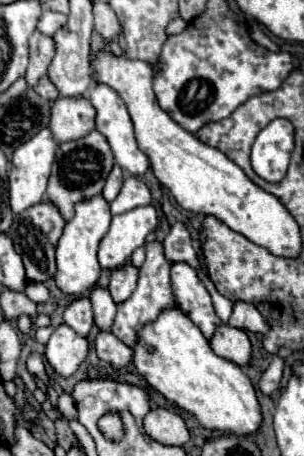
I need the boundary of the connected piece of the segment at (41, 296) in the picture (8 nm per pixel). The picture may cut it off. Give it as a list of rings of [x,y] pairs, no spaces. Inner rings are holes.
[[[29,283],[29,289],[25,289],[25,295],[35,303],[47,303],[49,301],[49,289],[45,285],[33,285]]]

